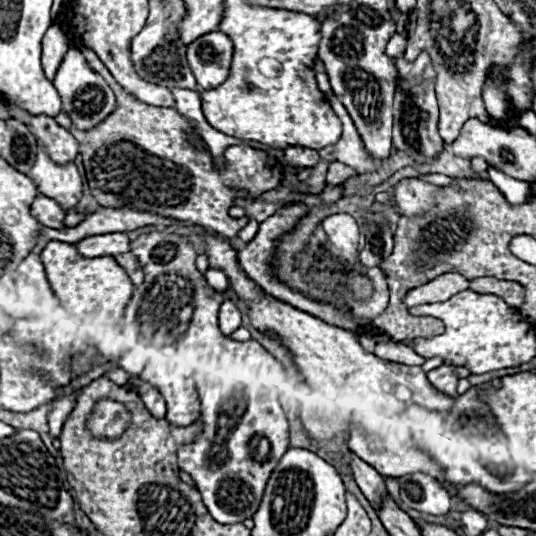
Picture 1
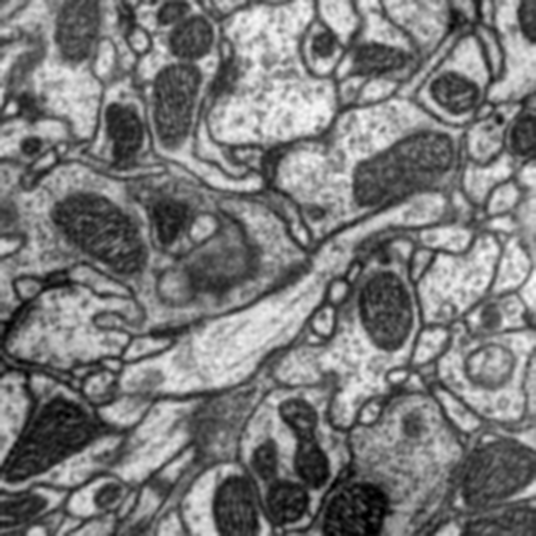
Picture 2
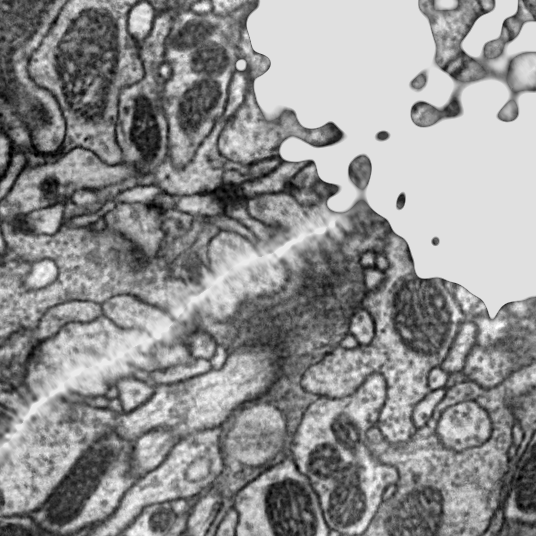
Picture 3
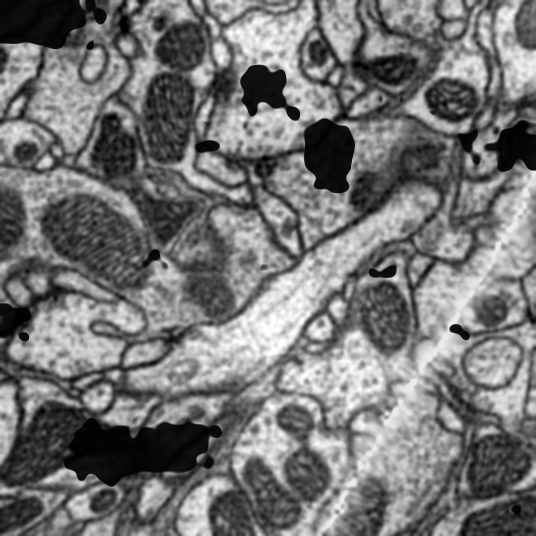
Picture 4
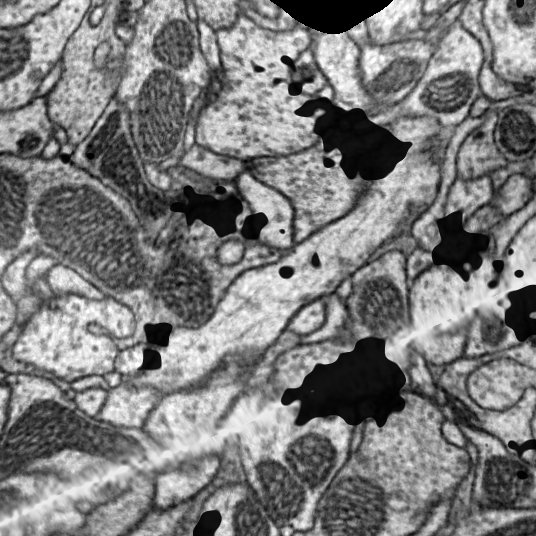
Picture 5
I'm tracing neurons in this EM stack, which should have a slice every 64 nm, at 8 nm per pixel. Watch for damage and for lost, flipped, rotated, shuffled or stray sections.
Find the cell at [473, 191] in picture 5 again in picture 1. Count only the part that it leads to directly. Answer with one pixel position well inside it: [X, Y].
[62, 182]

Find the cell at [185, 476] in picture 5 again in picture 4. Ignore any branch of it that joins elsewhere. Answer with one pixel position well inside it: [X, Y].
[154, 493]

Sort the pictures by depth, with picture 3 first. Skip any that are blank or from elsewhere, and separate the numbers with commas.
3, 1, 2, 4, 5

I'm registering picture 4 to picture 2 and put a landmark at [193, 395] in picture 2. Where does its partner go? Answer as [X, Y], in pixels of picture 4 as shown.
[189, 402]

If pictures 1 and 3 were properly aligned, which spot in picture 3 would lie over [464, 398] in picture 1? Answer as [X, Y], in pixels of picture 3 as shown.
[118, 420]

